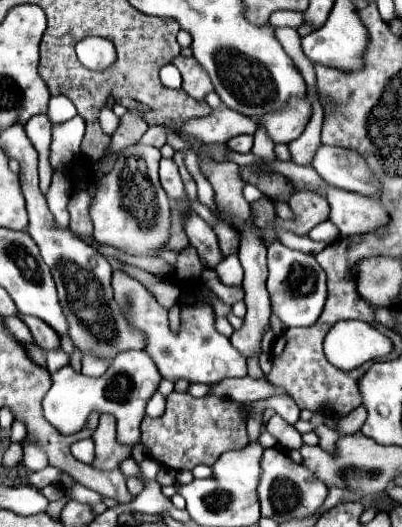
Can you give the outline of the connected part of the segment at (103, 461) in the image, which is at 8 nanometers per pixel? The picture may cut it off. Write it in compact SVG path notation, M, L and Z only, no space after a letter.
M103 414L99 420L97 430L93 432L95 442L95 460L93 468L99 470L115 470L127 458L131 458L131 446L119 444L117 430L115 430L115 416Z

